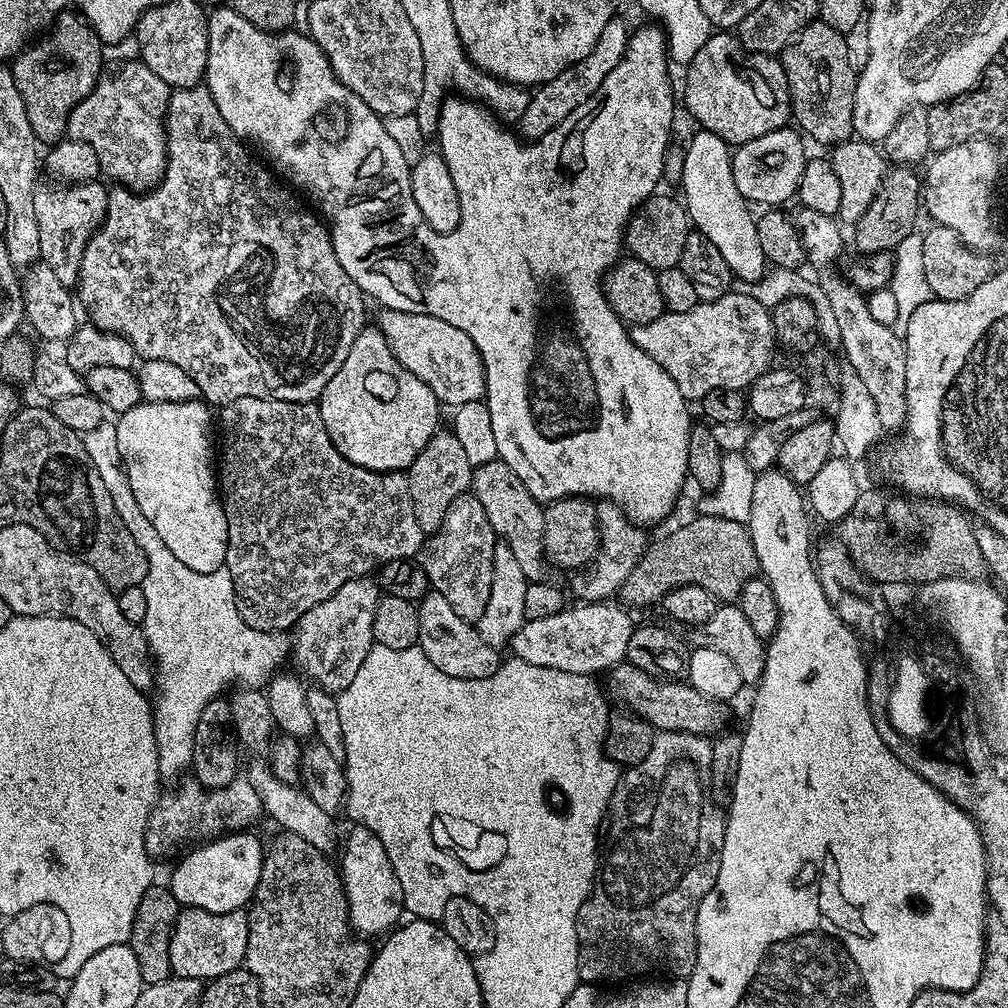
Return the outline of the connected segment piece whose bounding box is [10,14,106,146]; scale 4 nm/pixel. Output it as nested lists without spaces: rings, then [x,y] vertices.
[[[61,15],[48,34],[45,40],[29,43],[10,64],[18,94],[22,94],[26,106],[26,118],[30,118],[30,130],[34,130],[37,141],[44,146],[59,144],[65,139],[74,106],[94,90],[106,64],[102,58],[104,45],[100,43],[100,36],[83,16]]]

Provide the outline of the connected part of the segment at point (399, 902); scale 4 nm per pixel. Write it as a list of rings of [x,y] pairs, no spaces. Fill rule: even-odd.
[[[367,838],[368,840],[352,840],[348,844],[348,849],[344,852],[344,870],[342,866],[342,877],[345,890],[345,896],[348,899],[349,918],[351,927],[357,933],[363,934],[365,937],[376,936],[387,933],[389,930],[395,929],[401,923],[402,917],[405,915],[404,907],[404,891],[402,890],[402,882],[398,882],[398,878],[394,874],[394,866],[392,860],[386,854],[386,850],[382,846],[382,842],[375,838]]]

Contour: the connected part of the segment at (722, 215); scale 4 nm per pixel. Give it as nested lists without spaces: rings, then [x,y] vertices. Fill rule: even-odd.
[[[696,130],[696,133],[688,140],[688,149],[683,149],[678,183],[684,187],[682,203],[688,210],[691,227],[700,235],[710,238],[710,242],[714,242],[714,246],[718,246],[718,254],[722,254],[722,258],[726,258],[726,266],[732,271],[733,277],[737,281],[757,282],[765,276],[766,261],[762,254],[762,245],[758,242],[756,216],[754,212],[751,212],[753,209],[750,207],[749,201],[745,200],[742,194],[738,194],[738,186],[734,186],[732,153],[733,149],[725,140],[718,138],[718,134]]]

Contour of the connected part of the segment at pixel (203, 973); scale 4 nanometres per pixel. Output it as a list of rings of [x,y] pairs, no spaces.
[[[184,908],[176,916],[170,938],[172,975],[211,982],[245,963],[247,946],[247,911],[210,914],[210,910]]]

